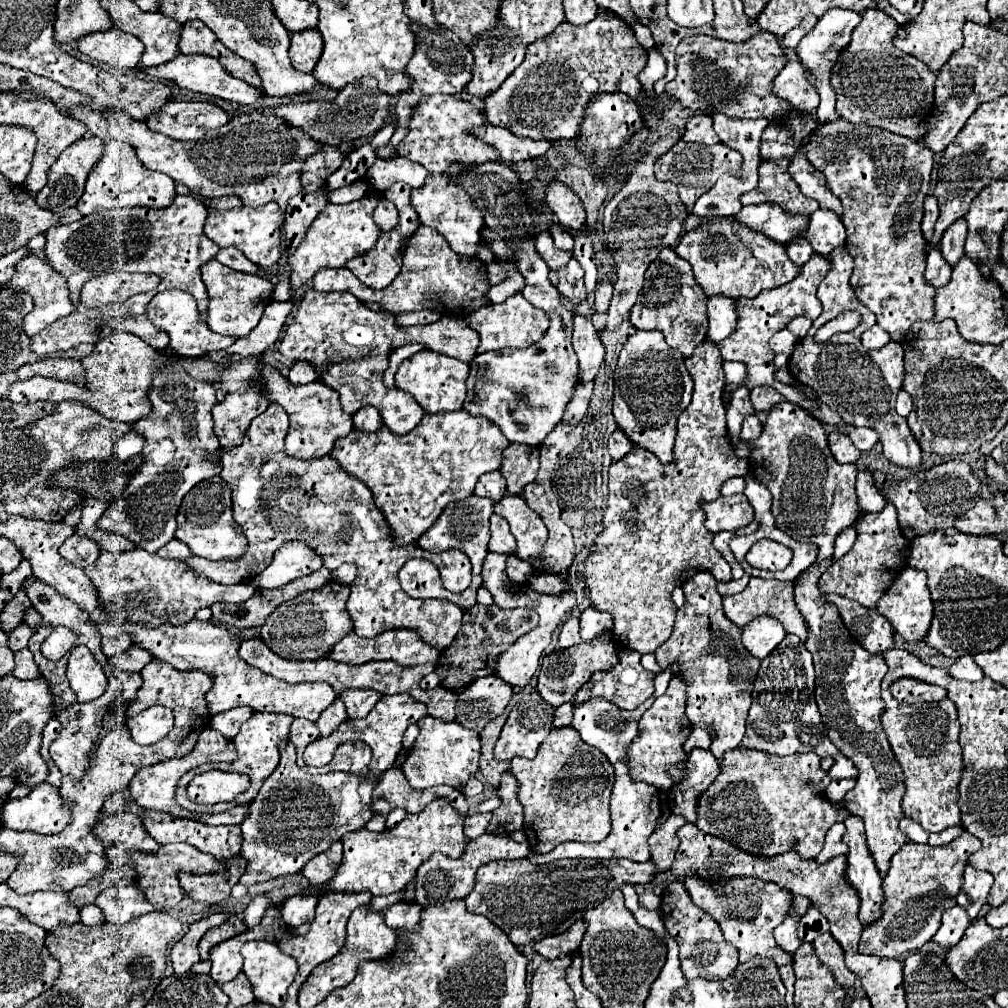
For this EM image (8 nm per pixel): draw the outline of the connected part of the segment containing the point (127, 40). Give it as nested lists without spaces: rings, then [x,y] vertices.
[[[116,27],[102,33],[90,33],[78,39],[78,49],[84,55],[110,65],[118,73],[136,69],[144,53],[144,45],[140,39]]]

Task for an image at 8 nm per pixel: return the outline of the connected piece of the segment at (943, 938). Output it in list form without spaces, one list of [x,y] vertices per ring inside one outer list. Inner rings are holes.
[[[954,905],[952,909],[948,909],[942,915],[942,925],[932,941],[940,947],[946,947],[946,949],[954,947],[962,939],[964,931],[970,923],[972,923],[972,919],[968,917],[968,913],[960,905]]]

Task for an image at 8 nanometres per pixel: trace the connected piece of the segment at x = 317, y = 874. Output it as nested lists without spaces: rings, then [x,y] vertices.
[[[334,841],[328,847],[328,851],[308,861],[308,865],[302,869],[302,875],[308,879],[308,883],[320,885],[320,883],[326,883],[336,873],[340,863],[342,863],[342,841]]]

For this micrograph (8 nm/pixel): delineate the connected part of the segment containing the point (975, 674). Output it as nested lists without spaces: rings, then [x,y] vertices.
[[[960,657],[954,661],[954,665],[948,669],[950,677],[964,679],[964,681],[980,681],[984,677],[982,669],[974,663],[972,657]]]

